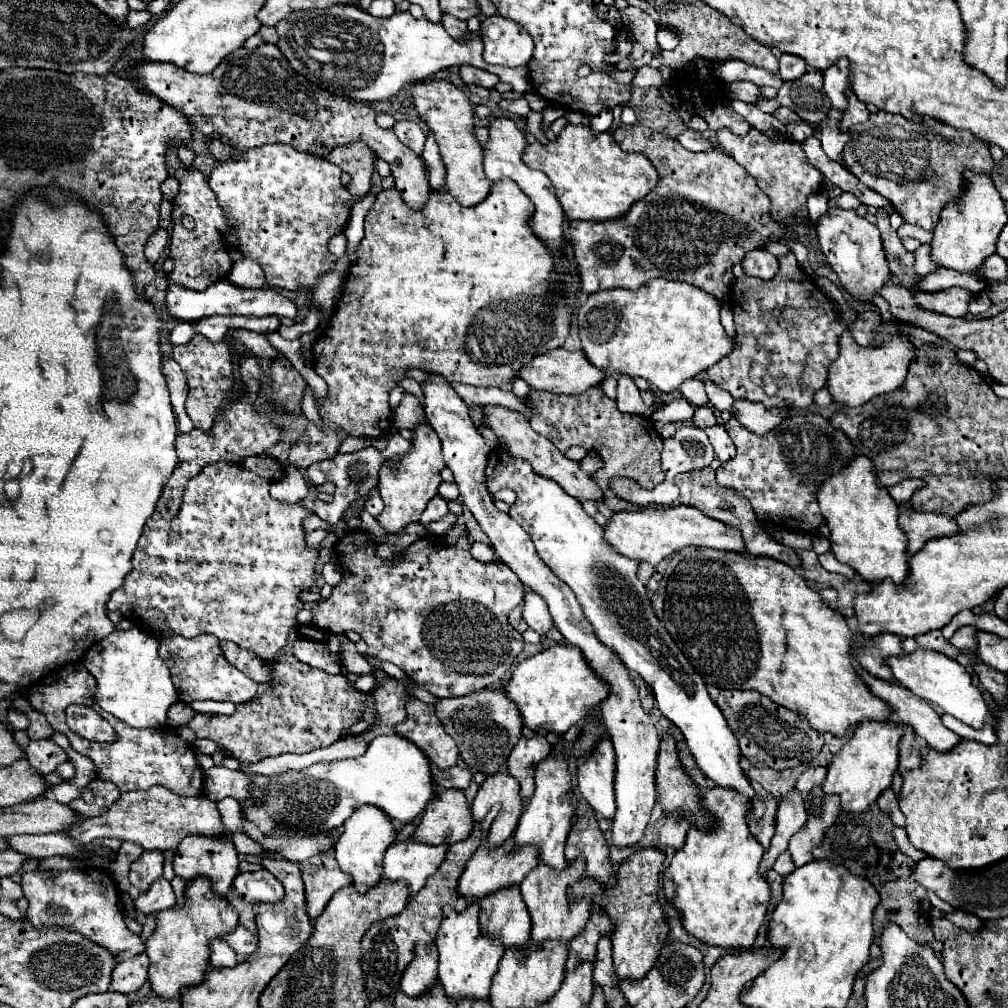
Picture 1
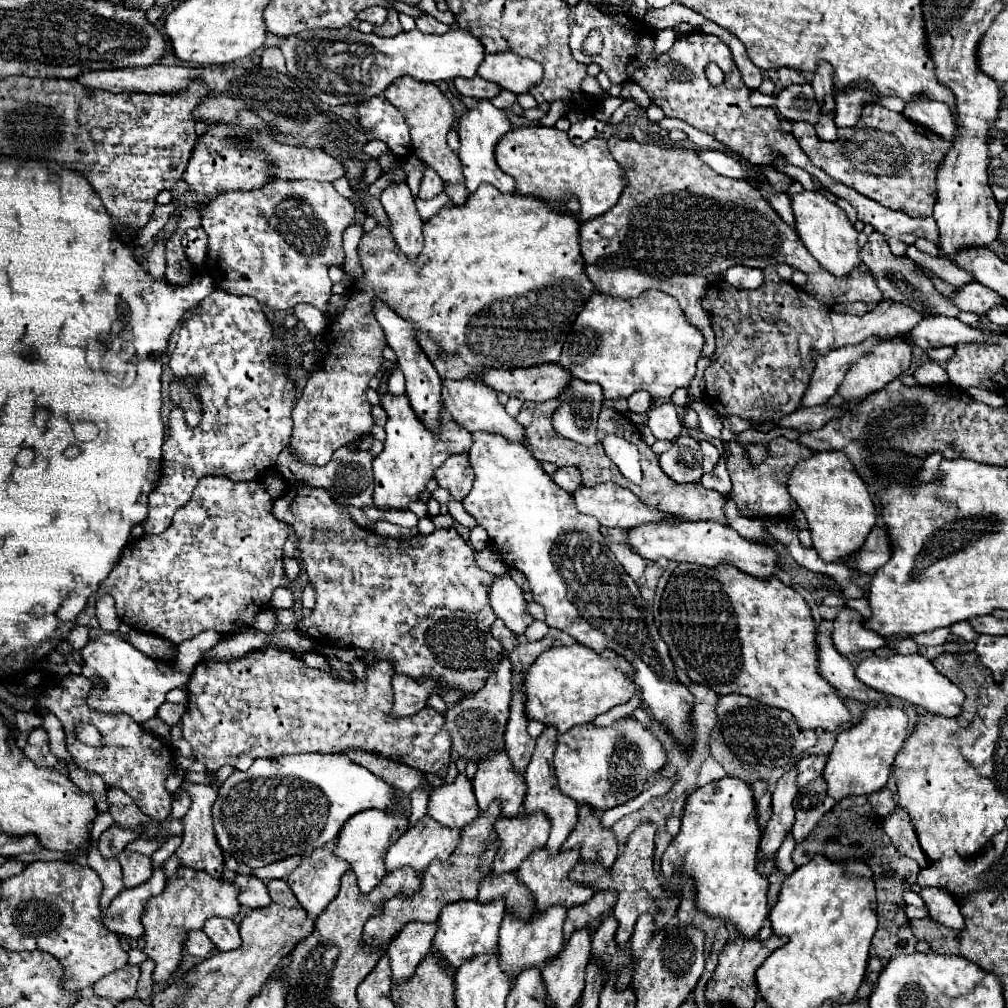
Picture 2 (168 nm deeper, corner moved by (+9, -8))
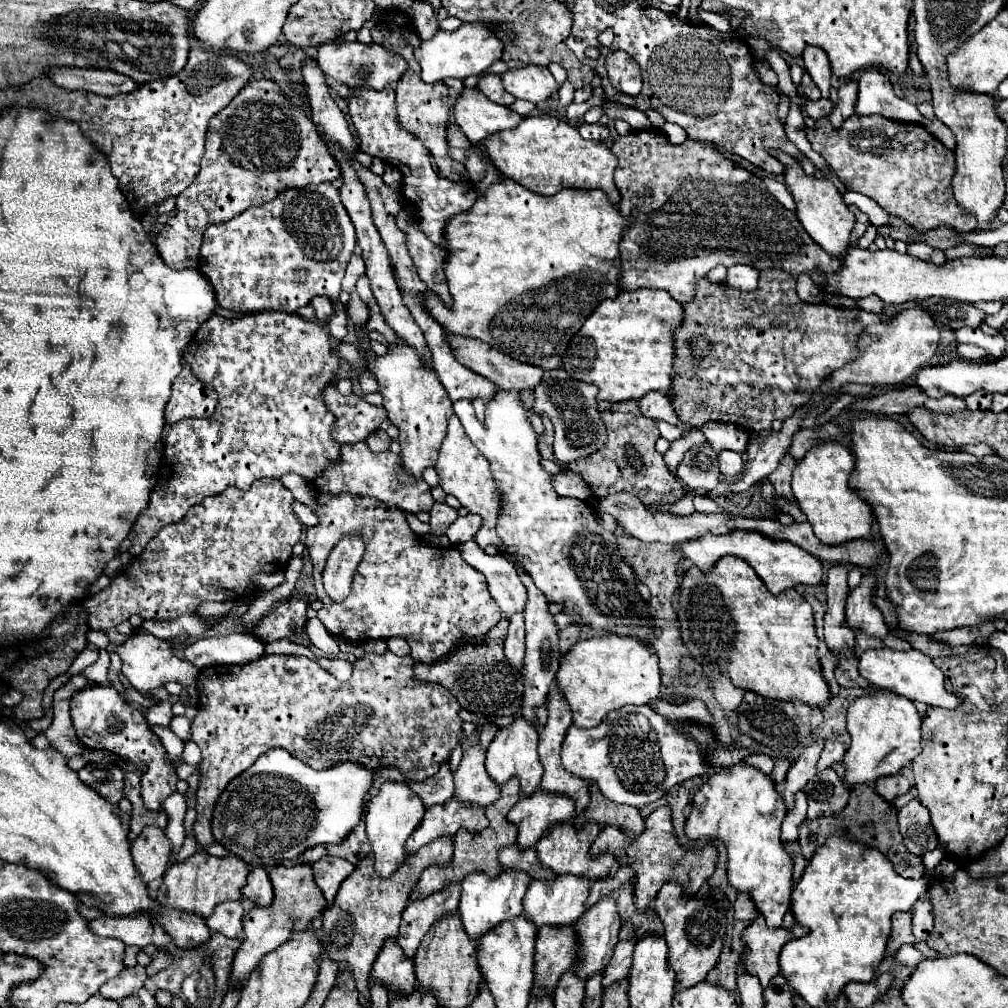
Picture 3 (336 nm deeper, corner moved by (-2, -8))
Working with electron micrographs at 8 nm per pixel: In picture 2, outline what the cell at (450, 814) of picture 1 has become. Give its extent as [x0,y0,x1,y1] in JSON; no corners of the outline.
[428,773,480,827]

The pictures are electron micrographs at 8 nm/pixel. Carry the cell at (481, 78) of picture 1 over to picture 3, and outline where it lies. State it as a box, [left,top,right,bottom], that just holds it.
[477,73,515,105]

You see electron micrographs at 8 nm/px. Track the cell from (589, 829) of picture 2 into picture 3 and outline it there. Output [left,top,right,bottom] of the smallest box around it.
[575,785,645,839]

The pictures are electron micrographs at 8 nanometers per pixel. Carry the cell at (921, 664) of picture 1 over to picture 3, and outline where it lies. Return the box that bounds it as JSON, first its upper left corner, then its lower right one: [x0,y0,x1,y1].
[859,649,963,709]

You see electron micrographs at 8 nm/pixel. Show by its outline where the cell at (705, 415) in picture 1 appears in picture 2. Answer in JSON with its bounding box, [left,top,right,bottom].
[648,401,684,441]

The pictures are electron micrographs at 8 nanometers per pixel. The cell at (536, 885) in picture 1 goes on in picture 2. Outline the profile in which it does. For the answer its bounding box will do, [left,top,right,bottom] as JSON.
[518,847,594,911]

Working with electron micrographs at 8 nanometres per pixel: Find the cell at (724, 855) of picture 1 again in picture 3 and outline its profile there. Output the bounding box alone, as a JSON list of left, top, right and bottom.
[685,763,793,927]

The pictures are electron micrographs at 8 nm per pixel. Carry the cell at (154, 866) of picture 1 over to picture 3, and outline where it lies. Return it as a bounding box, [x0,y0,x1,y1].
[131,827,171,885]

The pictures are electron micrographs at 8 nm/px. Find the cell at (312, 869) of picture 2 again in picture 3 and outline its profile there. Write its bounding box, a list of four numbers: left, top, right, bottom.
[311,855,353,905]

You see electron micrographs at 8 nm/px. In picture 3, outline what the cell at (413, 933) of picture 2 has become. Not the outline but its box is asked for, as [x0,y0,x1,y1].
[397,883,461,959]

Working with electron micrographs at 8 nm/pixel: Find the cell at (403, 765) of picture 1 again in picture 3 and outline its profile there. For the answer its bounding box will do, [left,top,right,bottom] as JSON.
[213,749,373,867]

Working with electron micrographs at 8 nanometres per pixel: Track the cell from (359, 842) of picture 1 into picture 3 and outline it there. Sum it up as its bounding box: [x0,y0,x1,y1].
[365,781,425,879]

